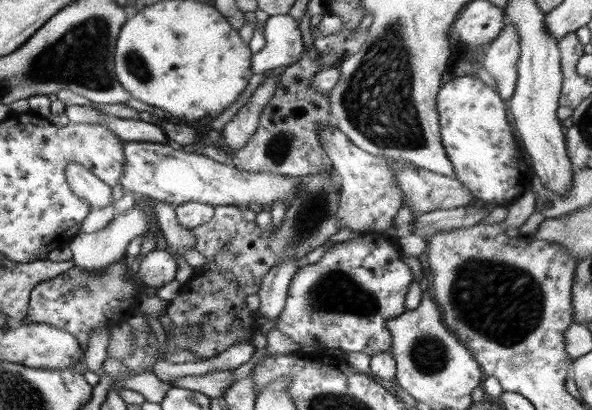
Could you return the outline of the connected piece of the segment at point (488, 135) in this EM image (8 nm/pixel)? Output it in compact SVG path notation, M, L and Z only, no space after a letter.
M468 75L462 77L454 77L444 85L441 85L440 91L438 91L437 98L437 109L439 112L439 131L441 132L442 144L444 145L444 150L446 151L446 156L450 159L452 166L455 170L455 175L457 179L462 182L462 184L471 192L471 195L475 197L477 203L484 204L485 206L508 206L514 200L516 200L523 192L527 189L530 190L529 184L532 179L532 171L530 169L529 161L527 156L522 152L522 149L514 138L510 125L508 125L508 120L506 119L506 108L500 98L500 96L492 90L488 85L486 85L482 80L478 79L475 75Z

